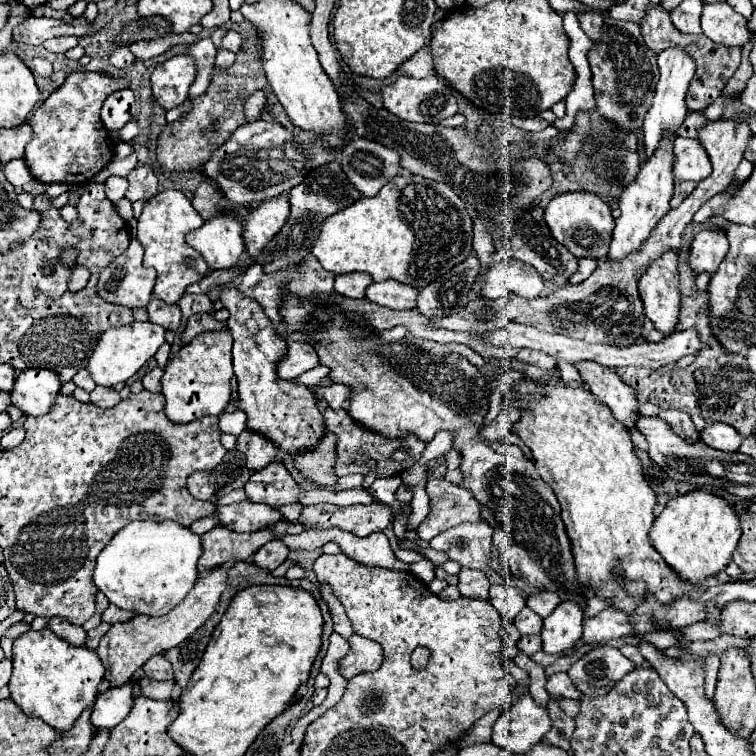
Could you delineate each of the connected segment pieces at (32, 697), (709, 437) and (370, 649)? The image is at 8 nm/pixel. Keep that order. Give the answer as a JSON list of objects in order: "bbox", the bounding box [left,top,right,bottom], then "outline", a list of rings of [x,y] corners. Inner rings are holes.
[{"bbox":[8,628,104,730],"outline":[[[48,628],[40,632],[24,632],[16,638],[12,652],[14,670],[8,682],[10,698],[24,710],[24,714],[44,720],[54,730],[70,730],[82,710],[94,702],[98,684],[104,678],[104,666],[98,654],[84,646],[68,644]]]},{"bbox":[700,422,742,452],"outline":[[[722,422],[708,424],[700,436],[704,444],[712,446],[714,450],[722,450],[722,452],[736,452],[742,444],[740,434],[732,426],[722,424]]]},{"bbox":[338,634,382,680],"outline":[[[352,634],[348,638],[350,642],[350,654],[346,654],[338,668],[340,668],[340,674],[350,680],[354,678],[356,674],[362,674],[362,672],[372,672],[376,668],[380,668],[382,664],[382,646],[370,638],[364,638],[364,636],[356,636]]]}]

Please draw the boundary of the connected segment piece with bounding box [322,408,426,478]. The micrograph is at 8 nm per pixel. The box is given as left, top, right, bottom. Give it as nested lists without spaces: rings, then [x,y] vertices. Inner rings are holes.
[[[326,408],[326,410],[322,412],[322,416],[324,416],[326,428],[338,436],[338,448],[336,448],[338,458],[336,458],[336,470],[334,470],[338,476],[356,474],[356,472],[368,474],[368,470],[364,470],[364,464],[354,462],[354,456],[356,456],[356,454],[364,454],[364,456],[376,460],[376,476],[378,476],[378,478],[388,478],[388,476],[394,476],[396,472],[402,472],[402,470],[410,468],[416,460],[420,460],[420,456],[422,456],[422,452],[424,452],[424,448],[426,448],[424,442],[416,440],[414,436],[406,436],[406,438],[400,438],[400,440],[386,440],[386,438],[380,438],[378,434],[360,428],[360,426],[350,418],[350,414],[348,414],[344,408],[338,408],[338,410]],[[404,446],[406,446],[406,450],[410,452],[410,458],[406,458],[406,460],[402,460],[402,462],[392,460],[392,458],[390,458],[392,452],[396,452],[396,450],[400,450],[400,448],[404,448]]]

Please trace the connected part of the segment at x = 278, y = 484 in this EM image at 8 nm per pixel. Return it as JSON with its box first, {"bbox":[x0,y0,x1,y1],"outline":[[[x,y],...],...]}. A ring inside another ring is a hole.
{"bbox":[244,464,302,506],"outline":[[[268,464],[264,470],[252,472],[248,484],[244,484],[244,492],[250,502],[282,506],[296,502],[302,490],[282,464]]]}

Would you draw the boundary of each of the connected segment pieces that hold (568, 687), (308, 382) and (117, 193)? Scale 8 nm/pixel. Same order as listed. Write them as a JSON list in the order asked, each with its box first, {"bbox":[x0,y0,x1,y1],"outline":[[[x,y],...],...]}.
[{"bbox":[546,674,582,700],"outline":[[[552,674],[546,682],[546,690],[552,698],[570,698],[570,700],[582,698],[582,694],[576,690],[576,686],[568,680],[568,674]]]},{"bbox":[292,366,330,386],"outline":[[[316,366],[316,368],[312,368],[312,370],[304,372],[304,374],[300,374],[300,378],[296,378],[296,380],[292,380],[292,382],[298,382],[298,384],[302,384],[302,386],[316,386],[322,378],[328,376],[328,372],[330,372],[330,368],[326,368],[326,366]]]},{"bbox":[104,176,128,204],"outline":[[[110,176],[110,178],[104,182],[104,186],[106,186],[106,198],[116,204],[120,198],[124,198],[124,192],[126,192],[128,182],[126,182],[126,178],[122,178],[122,176]]]}]

